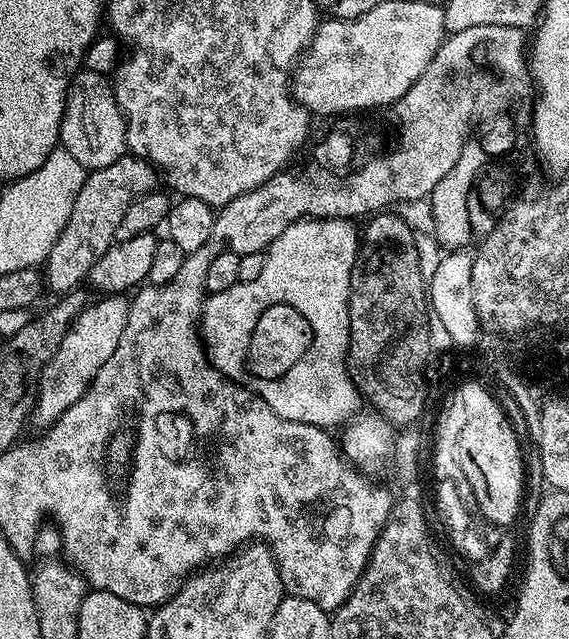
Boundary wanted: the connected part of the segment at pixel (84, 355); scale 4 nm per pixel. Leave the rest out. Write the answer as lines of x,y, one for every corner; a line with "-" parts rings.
112,294
99,299
99,302
91,301
79,312
74,323
68,328
64,340
60,340
56,356
52,356
52,360
38,375
36,405
32,414
43,424
56,421
64,411
72,408
72,404
76,404
76,400
84,396
96,372
100,372
100,368
108,364
112,352
116,352
116,344
120,344
120,332
124,332
124,324
128,324
130,298

